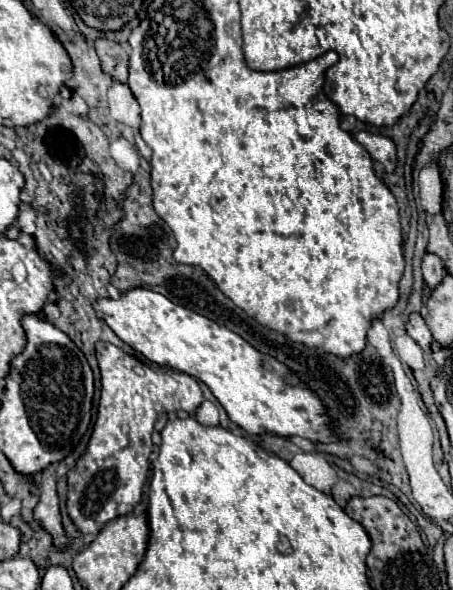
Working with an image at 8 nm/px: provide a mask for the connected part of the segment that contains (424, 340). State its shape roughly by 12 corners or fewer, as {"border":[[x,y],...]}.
{"border":[[410,314],[408,336],[430,350],[432,334],[420,314]]}

